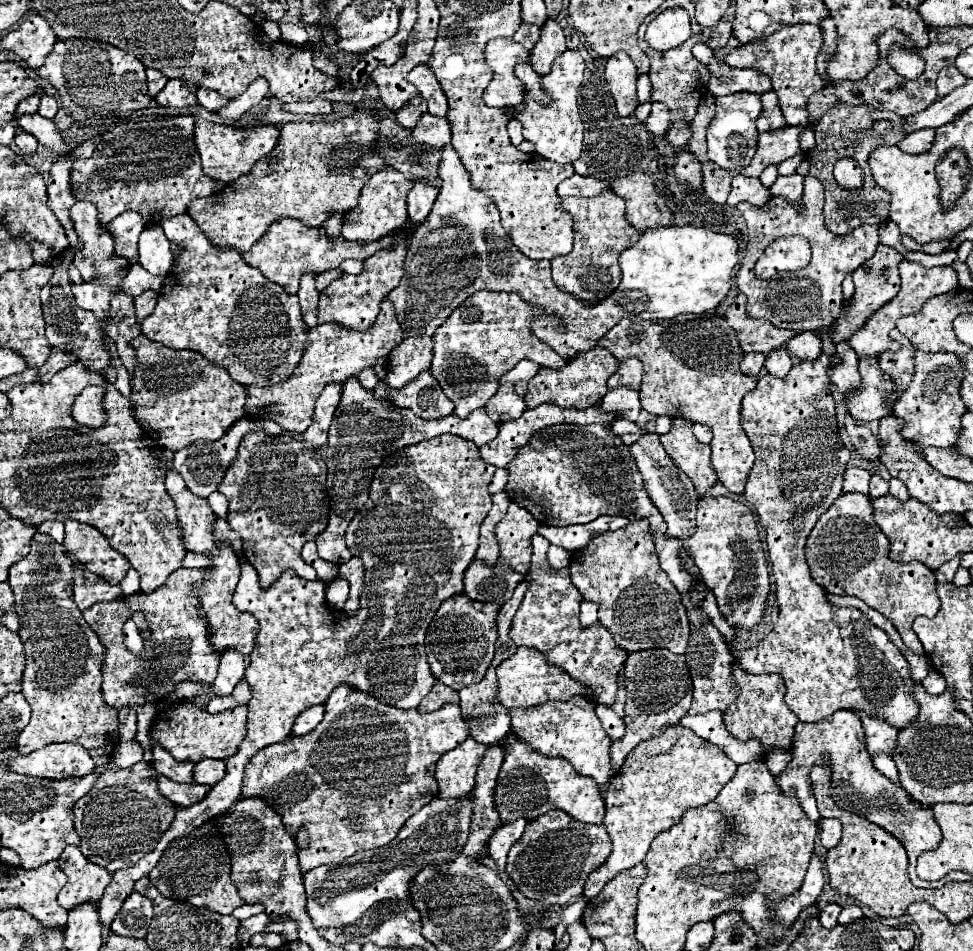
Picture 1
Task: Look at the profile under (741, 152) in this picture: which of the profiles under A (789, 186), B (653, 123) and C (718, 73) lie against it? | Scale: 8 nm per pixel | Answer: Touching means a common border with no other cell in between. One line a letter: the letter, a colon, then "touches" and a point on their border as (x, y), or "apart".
A: apart
B: apart
C: touches (739, 91)

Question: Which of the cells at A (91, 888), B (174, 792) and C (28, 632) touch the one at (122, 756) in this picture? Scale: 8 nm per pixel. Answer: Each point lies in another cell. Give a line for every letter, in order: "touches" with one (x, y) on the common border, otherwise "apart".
A: apart
B: apart
C: touches (114, 750)

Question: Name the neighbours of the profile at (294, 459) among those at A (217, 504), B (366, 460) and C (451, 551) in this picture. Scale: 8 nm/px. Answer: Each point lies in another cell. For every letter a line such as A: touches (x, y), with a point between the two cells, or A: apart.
A: touches (227, 501)
B: touches (328, 498)
C: touches (279, 576)

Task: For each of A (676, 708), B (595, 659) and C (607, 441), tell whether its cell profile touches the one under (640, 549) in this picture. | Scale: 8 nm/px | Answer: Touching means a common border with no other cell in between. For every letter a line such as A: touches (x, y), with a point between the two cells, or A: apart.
A: touches (658, 647)
B: touches (613, 637)
C: touches (657, 554)

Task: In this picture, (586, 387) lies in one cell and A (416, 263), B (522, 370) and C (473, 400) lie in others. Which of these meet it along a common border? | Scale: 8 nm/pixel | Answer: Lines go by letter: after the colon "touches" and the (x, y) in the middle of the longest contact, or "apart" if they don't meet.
A: touches (582, 352)
B: touches (534, 375)
C: touches (554, 368)

